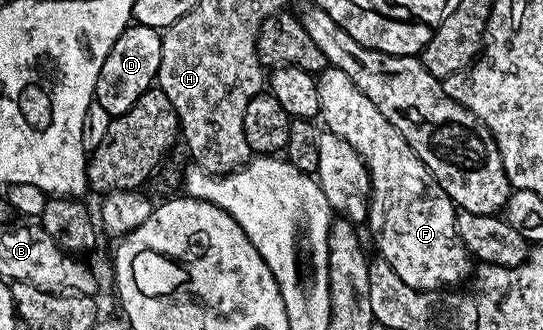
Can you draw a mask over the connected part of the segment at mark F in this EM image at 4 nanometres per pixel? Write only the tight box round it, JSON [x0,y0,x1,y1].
[316,66,474,291]

